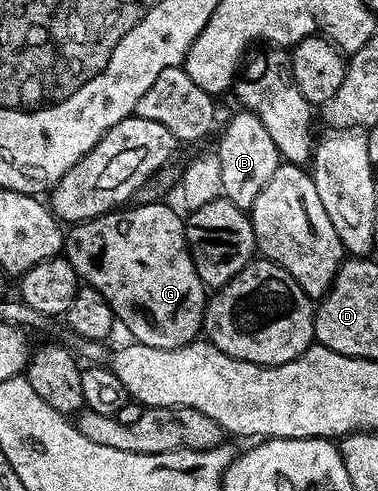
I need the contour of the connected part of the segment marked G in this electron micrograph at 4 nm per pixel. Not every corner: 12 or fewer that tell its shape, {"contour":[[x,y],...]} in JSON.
{"contour":[[164,201],[67,232],[63,254],[142,345],[201,334],[206,288]]}

